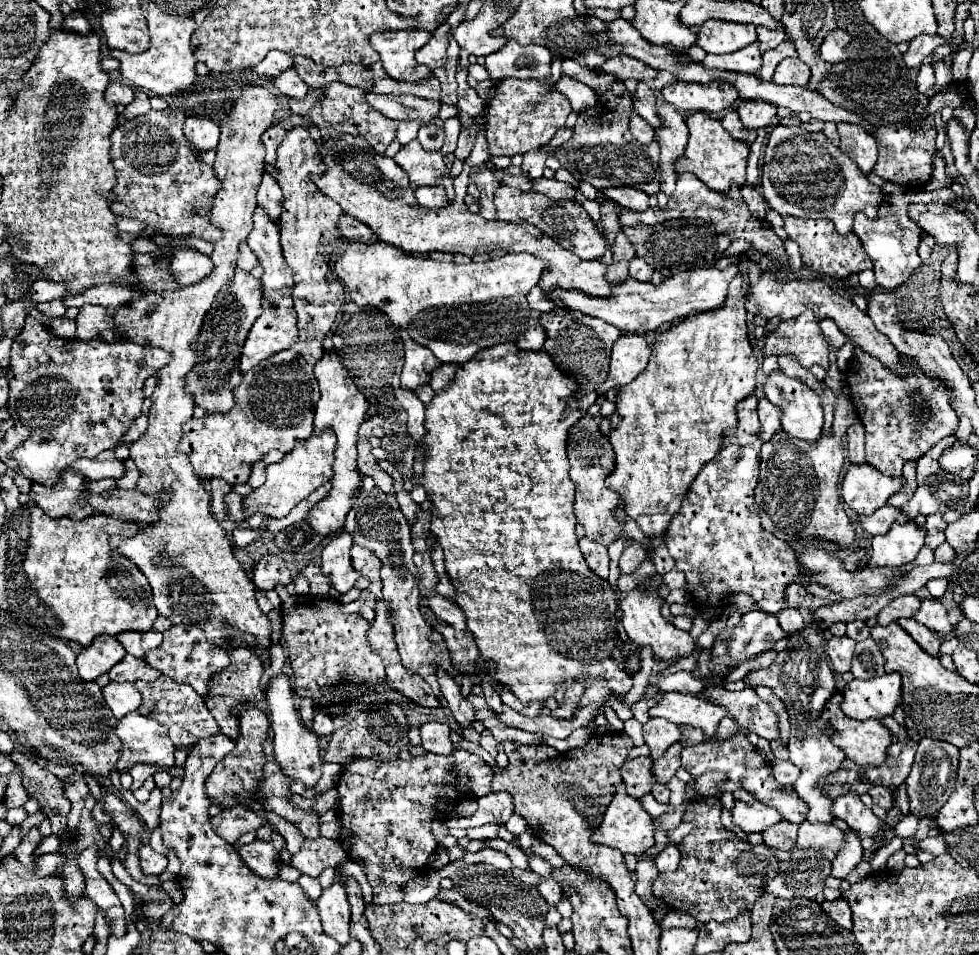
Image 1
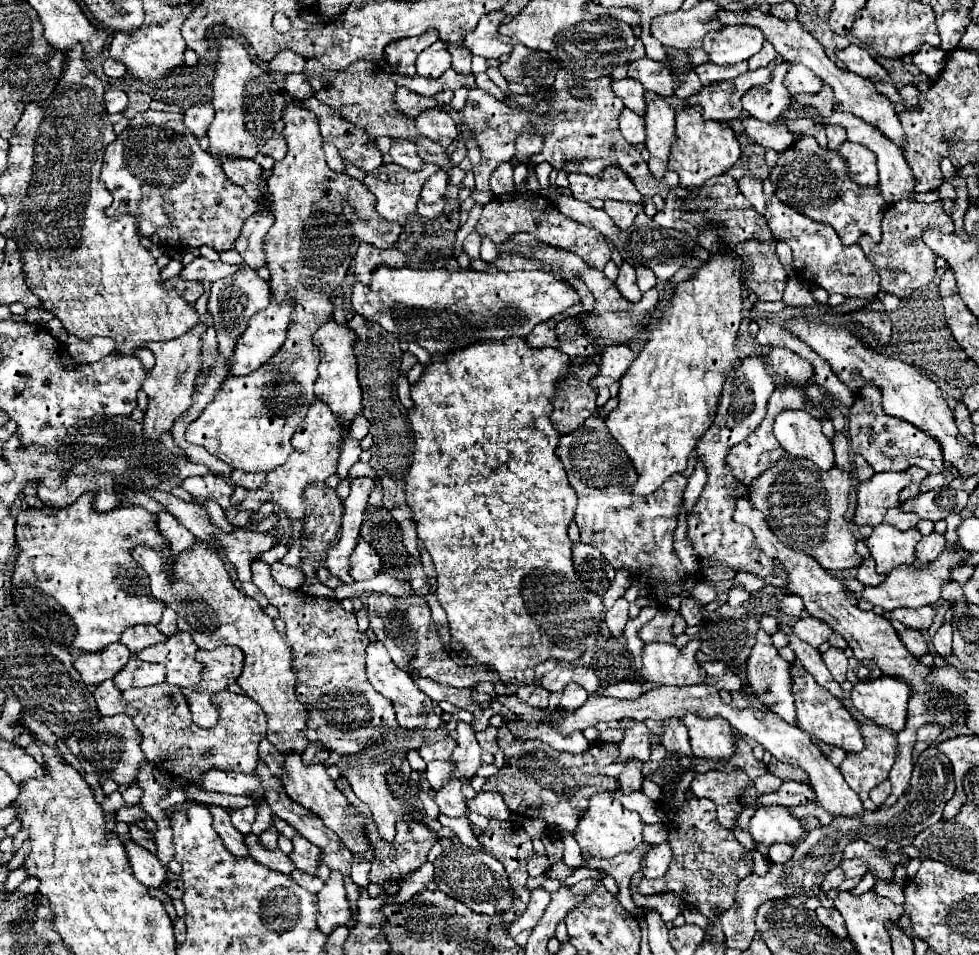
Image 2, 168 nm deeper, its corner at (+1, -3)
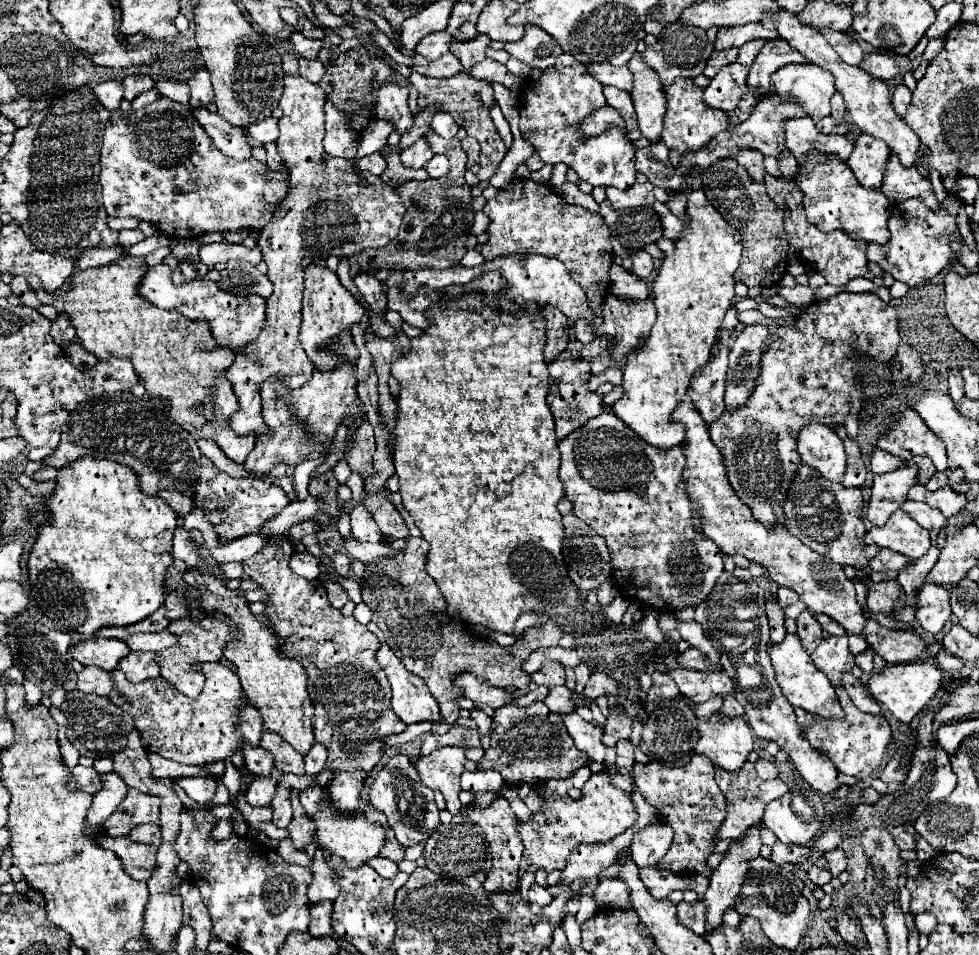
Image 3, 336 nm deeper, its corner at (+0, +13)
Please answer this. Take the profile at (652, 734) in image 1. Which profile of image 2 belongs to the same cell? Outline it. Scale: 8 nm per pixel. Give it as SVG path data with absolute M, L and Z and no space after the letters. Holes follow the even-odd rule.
M630 722L626 726L624 740L618 744L620 746L620 762L626 762L628 758L638 758L646 762L650 758L650 730L646 728L644 722Z

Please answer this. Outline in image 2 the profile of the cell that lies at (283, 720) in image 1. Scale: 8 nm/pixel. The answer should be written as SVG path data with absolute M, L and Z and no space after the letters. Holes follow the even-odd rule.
M288 752L288 754L284 754L282 770L284 770L284 774L280 776L280 780L282 780L282 784L284 784L286 794L288 794L294 802L302 804L304 808L308 808L308 810L312 810L316 816L320 816L322 822L342 838L342 842L350 848L350 852L352 852L358 860L370 860L370 862L372 862L372 848L368 848L368 842L364 840L364 830L362 830L364 820L360 820L360 818L356 818L356 816L350 816L350 814L346 812L346 796L334 786L332 778L326 774L324 764L316 764L316 762L314 762L314 764L308 764L308 762L304 762L302 754L298 754L298 752Z

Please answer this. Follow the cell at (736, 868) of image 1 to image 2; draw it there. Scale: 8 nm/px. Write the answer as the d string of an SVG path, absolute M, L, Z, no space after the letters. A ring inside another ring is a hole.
M688 772L682 776L680 782L662 786L662 796L658 804L664 812L668 842L672 846L674 856L668 872L660 880L644 878L638 886L638 892L644 896L672 892L682 900L686 908L696 908L708 920L714 920L732 906L740 880L744 880L754 870L754 860L752 852L744 850L744 846L740 846L734 834L714 818L716 806L712 804L712 800L692 796L692 778L694 774Z

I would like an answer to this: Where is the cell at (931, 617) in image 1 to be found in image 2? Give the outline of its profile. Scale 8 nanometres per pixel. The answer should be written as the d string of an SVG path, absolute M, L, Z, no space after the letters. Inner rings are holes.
M944 622L938 628L938 632L932 638L932 644L934 644L934 650L940 656L950 656L952 654L952 624L950 622Z

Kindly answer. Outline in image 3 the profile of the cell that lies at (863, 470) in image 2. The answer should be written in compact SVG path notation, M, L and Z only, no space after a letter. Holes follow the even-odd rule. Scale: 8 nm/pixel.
M875 450L871 456L871 472L875 472L875 474L887 474L887 472L893 472L903 466L905 466L903 460L899 460L897 456L891 456L885 450Z

